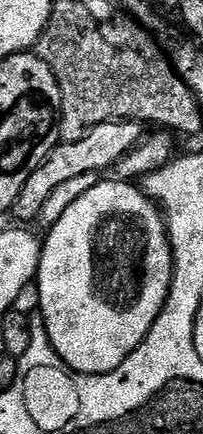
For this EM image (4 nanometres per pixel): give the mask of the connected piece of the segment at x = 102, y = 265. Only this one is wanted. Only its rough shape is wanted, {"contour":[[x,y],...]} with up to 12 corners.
{"contour":[[98,181],[43,239],[53,351],[117,371],[165,308],[158,204]]}

